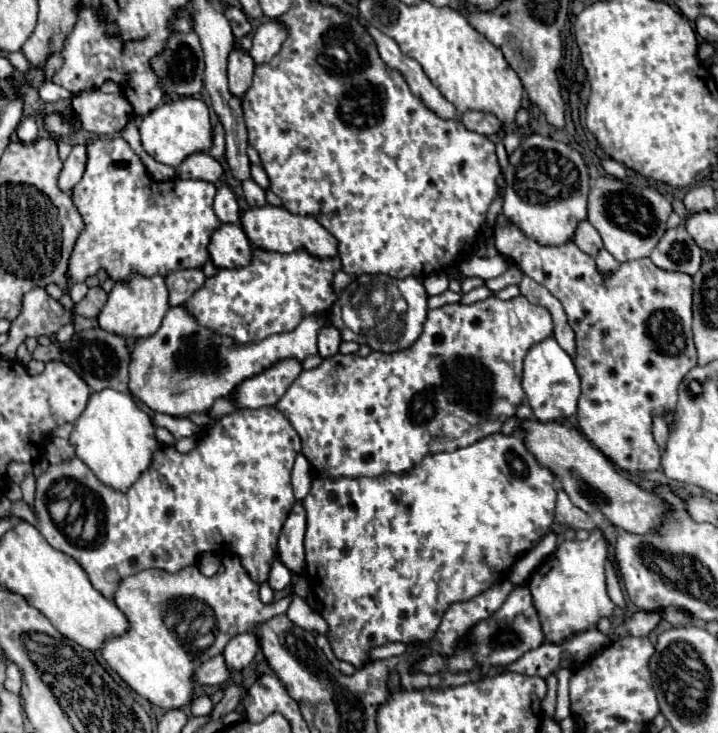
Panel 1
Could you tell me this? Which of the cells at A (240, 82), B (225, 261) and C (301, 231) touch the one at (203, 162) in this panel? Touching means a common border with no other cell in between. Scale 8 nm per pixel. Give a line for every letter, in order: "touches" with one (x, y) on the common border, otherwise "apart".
A: apart
B: apart
C: apart

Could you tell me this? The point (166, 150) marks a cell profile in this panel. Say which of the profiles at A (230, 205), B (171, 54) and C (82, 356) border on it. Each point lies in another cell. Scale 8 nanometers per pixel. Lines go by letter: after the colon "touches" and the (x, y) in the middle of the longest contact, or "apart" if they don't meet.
A: apart
B: touches (182, 97)
C: apart

